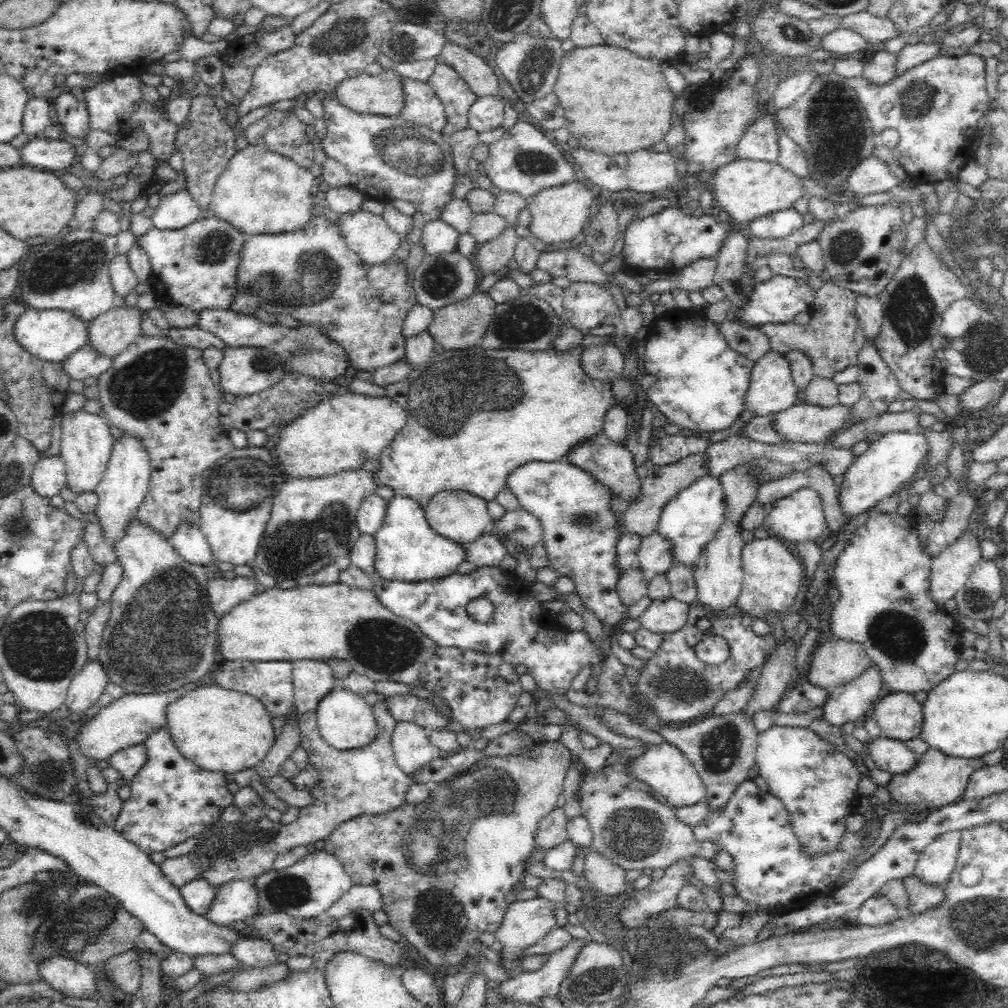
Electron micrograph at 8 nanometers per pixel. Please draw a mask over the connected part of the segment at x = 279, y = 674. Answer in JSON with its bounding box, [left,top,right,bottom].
[208,661,294,719]

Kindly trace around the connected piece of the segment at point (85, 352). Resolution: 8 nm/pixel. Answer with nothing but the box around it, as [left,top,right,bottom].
[61,343,112,381]

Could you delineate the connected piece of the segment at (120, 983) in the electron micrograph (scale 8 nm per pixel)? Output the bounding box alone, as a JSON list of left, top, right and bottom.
[103,948,142,996]

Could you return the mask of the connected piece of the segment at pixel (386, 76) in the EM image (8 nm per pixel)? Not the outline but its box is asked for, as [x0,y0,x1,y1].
[335,69,404,115]

